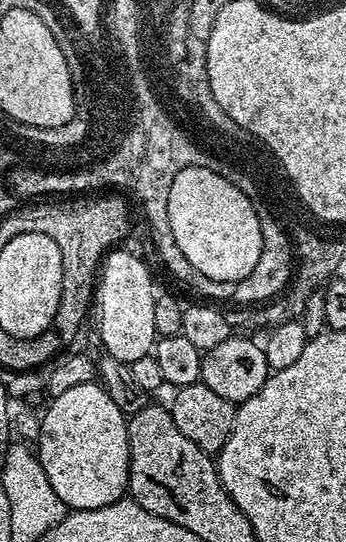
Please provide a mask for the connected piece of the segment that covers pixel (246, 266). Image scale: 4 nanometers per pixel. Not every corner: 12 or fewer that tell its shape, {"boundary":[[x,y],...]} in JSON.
{"boundary":[[207,164],[179,171],[167,219],[191,267],[236,283],[261,254],[256,207]]}

